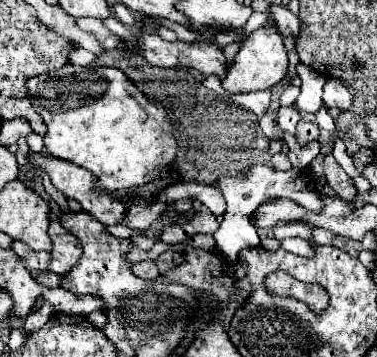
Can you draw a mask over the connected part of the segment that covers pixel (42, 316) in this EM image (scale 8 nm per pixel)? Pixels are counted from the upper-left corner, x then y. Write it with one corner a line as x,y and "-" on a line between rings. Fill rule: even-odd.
42,305
42,309
38,309
38,313
30,313
24,321
24,329
26,333
32,333
32,331
38,331
42,325
46,325
46,321
54,315
54,307
52,305

